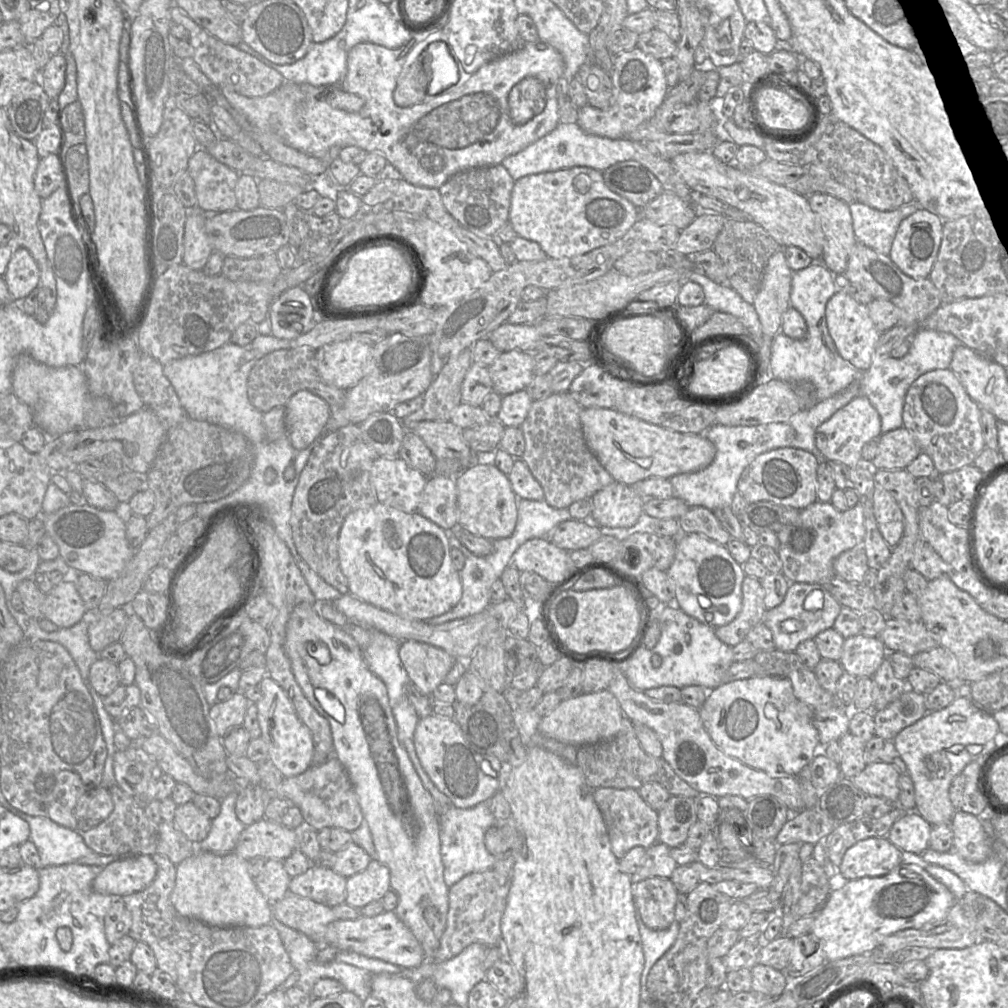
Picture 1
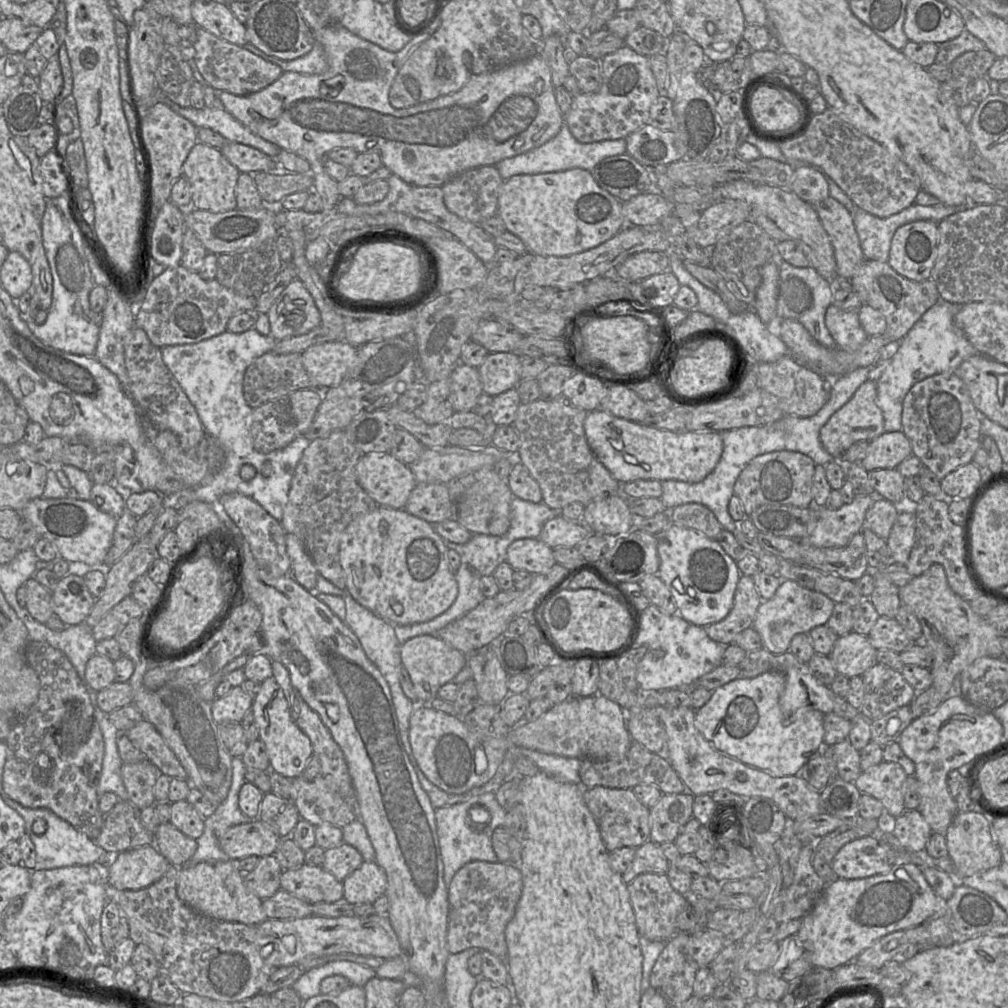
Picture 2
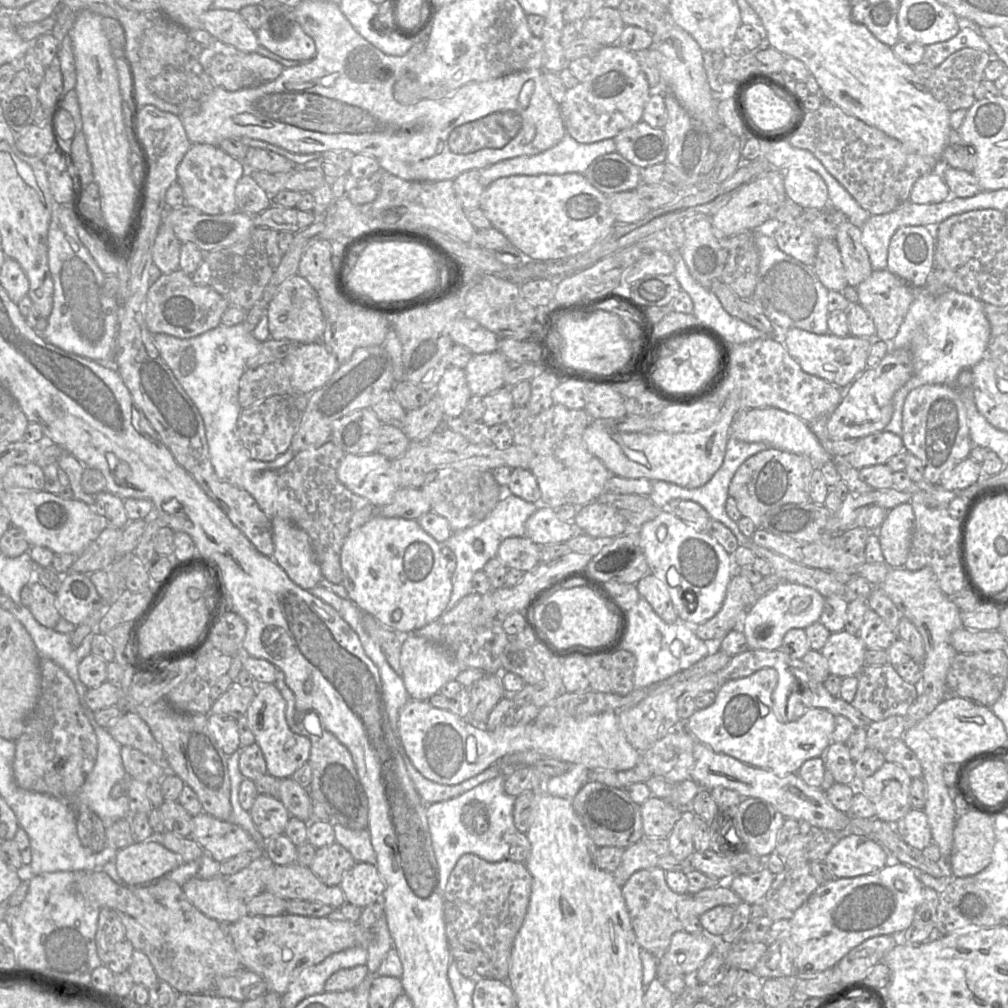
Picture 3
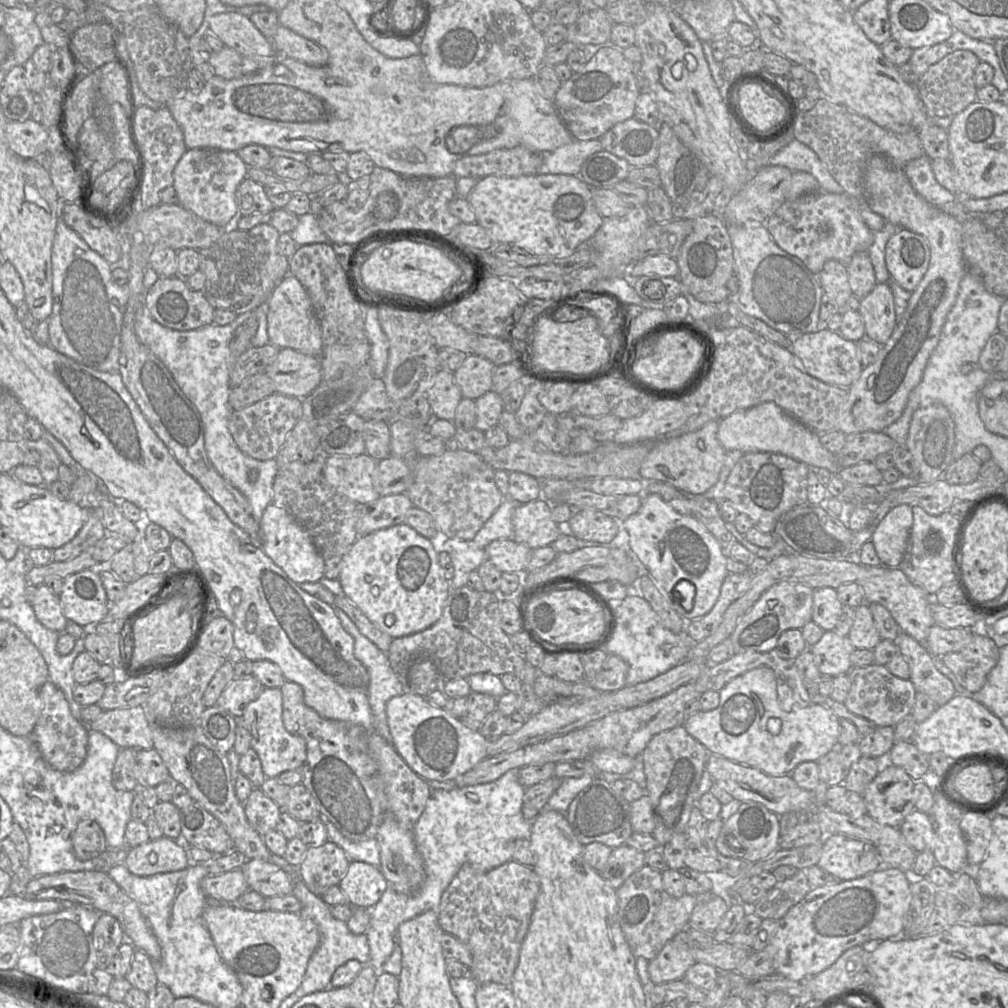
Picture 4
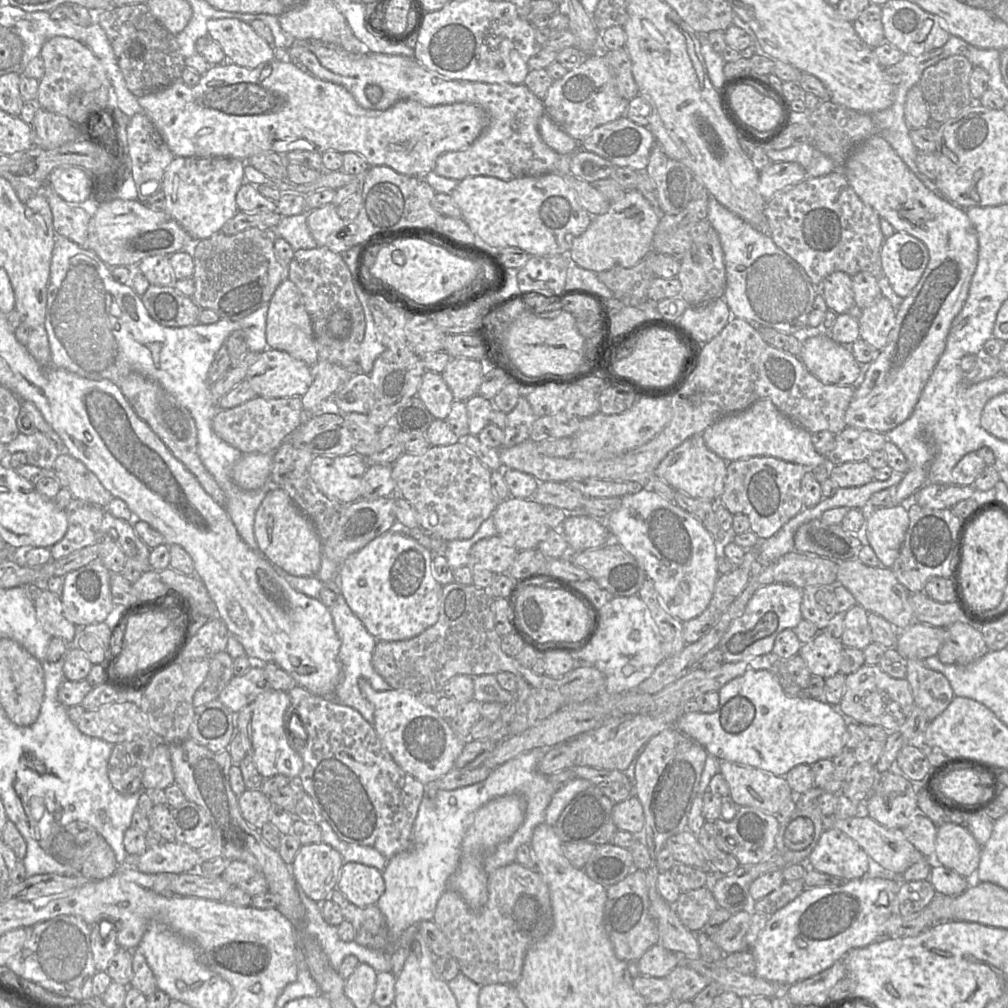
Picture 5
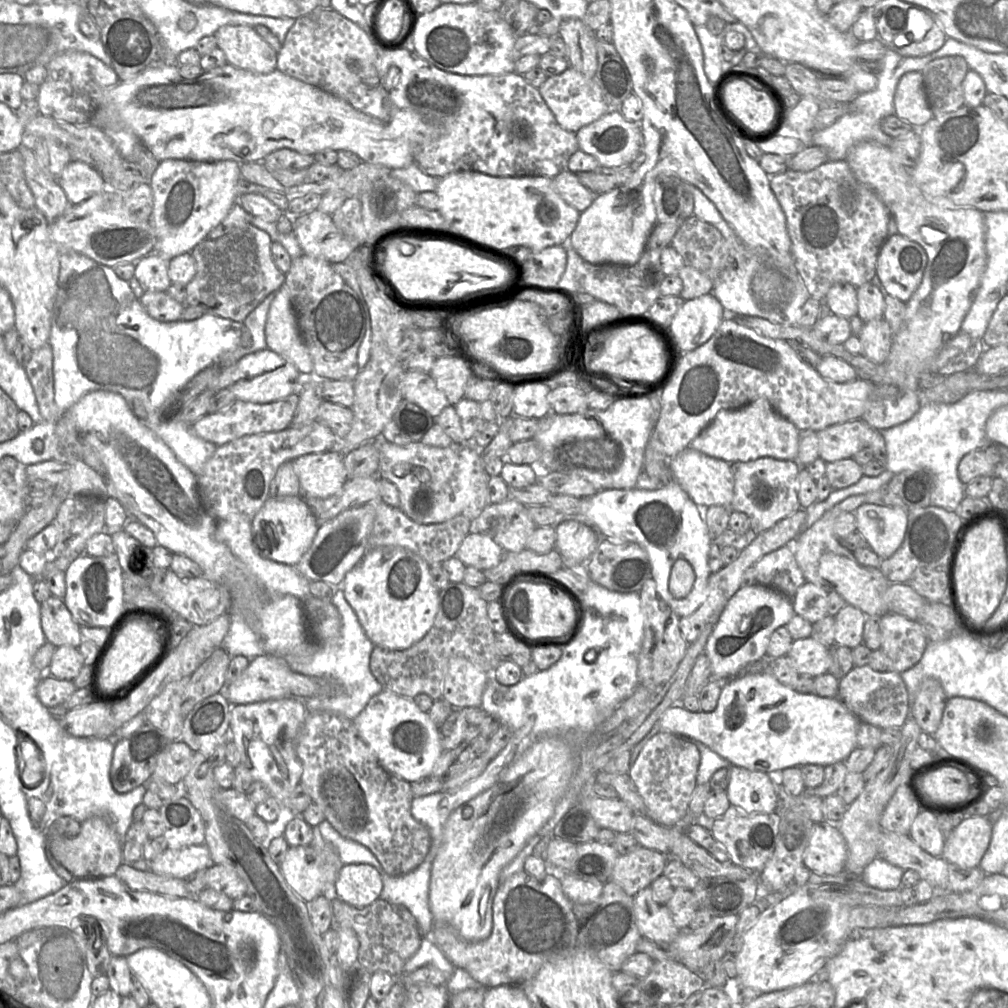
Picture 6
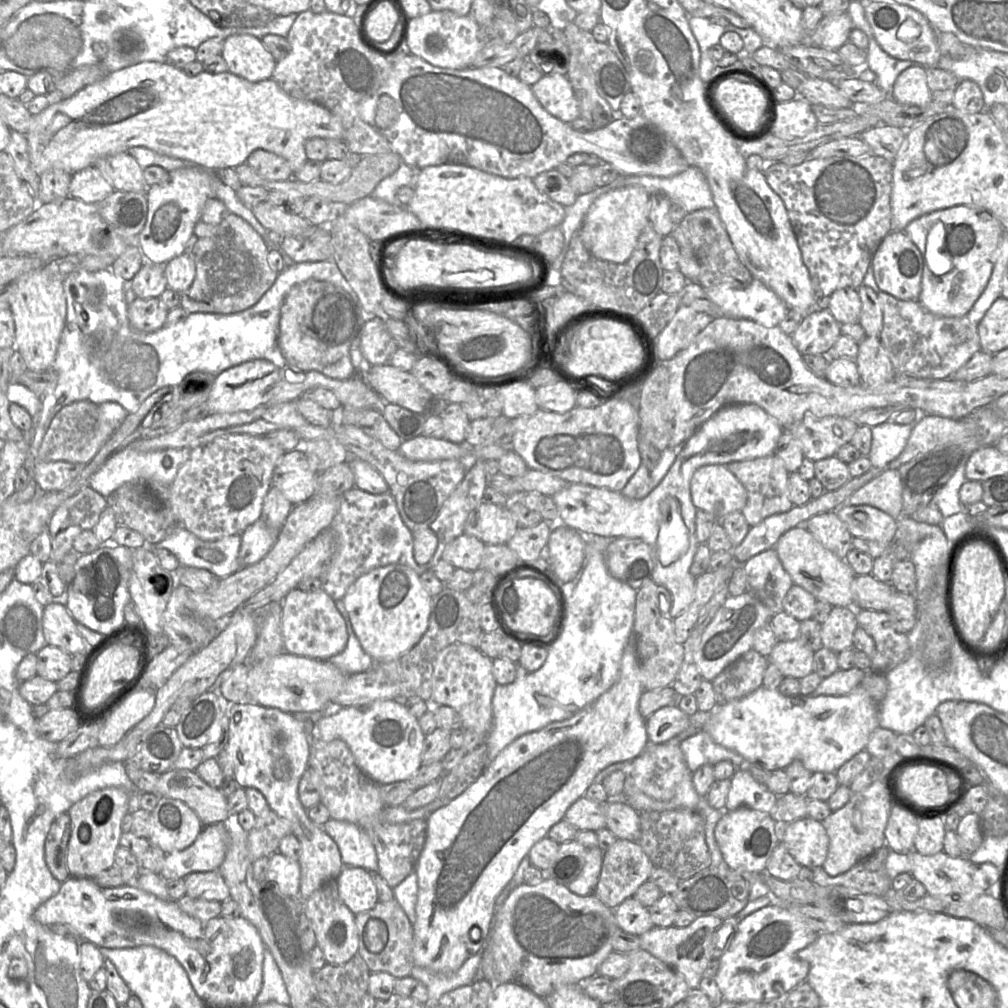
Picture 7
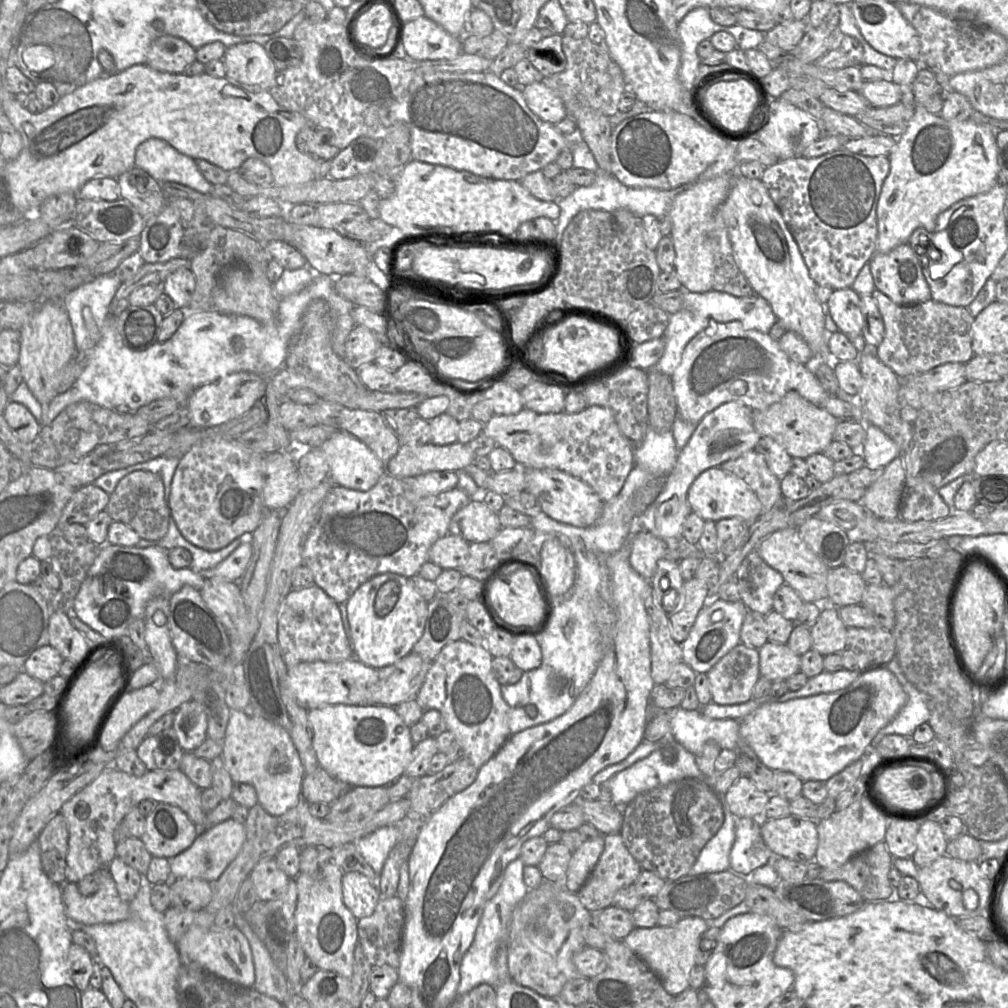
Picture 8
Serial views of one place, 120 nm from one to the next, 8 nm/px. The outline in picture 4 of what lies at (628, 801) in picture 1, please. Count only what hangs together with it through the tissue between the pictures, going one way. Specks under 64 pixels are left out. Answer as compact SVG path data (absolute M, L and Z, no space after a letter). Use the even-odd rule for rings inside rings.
M615 773L599 774L571 802L565 816L581 844L600 842L611 848L616 848L625 844L626 840L632 835L631 803L612 787L612 783L620 777L621 775Z

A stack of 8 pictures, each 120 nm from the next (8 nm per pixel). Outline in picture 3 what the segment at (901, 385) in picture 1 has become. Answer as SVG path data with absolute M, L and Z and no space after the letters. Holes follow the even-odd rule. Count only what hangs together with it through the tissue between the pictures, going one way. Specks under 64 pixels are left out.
M926 289L917 290L916 296L895 338L891 350L906 349L912 358L909 380L893 396L893 415L884 431L901 436L904 402L915 388L926 384L956 386L963 369L970 369L987 354L990 341L990 324L984 313L984 303L955 290L930 294Z

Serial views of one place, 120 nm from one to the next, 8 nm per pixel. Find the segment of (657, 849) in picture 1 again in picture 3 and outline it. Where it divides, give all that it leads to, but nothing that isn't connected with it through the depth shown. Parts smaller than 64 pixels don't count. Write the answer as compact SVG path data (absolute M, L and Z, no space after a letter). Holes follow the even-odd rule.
M643 842L625 848L618 868L613 872L616 883L623 887L632 874L642 869L657 867L659 856Z

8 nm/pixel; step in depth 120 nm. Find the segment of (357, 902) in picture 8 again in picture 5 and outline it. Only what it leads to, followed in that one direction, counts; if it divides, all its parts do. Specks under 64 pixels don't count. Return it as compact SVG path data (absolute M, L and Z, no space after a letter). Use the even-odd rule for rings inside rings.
M344 862L337 881L337 889L358 907L377 903L385 891L382 871L356 862Z

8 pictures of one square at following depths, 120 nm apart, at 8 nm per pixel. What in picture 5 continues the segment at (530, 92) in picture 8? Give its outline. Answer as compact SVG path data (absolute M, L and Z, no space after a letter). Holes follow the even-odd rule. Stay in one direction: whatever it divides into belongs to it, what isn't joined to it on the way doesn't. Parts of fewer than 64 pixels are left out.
M602 52L587 56L581 65L553 81L543 99L545 113L577 142L581 142L596 127L624 116L628 102L619 95Z

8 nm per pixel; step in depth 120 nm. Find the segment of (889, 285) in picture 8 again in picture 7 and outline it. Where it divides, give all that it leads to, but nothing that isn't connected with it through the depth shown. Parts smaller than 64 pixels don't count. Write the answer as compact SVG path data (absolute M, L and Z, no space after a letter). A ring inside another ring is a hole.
M891 231L873 254L871 266L874 279L882 292L900 300L917 300L921 292L924 260L916 245L904 231Z

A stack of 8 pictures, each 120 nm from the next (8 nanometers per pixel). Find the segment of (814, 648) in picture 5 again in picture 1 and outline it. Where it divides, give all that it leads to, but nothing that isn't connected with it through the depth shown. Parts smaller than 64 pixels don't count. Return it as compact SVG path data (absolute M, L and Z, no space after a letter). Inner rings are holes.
M859 633L845 638L839 663L852 676L872 677L887 654L888 651L879 637Z

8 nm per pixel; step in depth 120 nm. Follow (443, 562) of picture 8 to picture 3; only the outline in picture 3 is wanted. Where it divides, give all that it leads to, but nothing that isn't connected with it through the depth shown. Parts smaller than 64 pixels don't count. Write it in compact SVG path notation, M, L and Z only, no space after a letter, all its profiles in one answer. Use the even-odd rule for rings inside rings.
M526 536L510 537L502 541L497 558L508 569L529 571L541 563L541 546Z

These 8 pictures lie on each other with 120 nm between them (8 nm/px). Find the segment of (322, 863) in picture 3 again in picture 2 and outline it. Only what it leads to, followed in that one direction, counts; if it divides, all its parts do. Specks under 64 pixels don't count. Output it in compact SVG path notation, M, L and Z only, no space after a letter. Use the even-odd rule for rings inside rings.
M341 843L325 849L322 868L330 872L337 880L343 880L355 871L364 859L357 849L347 843Z

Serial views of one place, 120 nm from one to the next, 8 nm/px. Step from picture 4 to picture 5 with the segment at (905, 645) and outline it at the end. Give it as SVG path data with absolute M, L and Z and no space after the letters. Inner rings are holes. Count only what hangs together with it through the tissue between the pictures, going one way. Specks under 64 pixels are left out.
M907 659L906 680L914 705L926 712L929 722L939 716L955 697L946 677L926 667L923 660Z

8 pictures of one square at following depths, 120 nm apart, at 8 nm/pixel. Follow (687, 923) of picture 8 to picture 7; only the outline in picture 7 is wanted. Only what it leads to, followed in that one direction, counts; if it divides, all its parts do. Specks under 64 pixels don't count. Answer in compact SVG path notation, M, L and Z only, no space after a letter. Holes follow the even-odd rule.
M700 916L685 928L653 927L639 936L640 947L679 972L691 989L697 988L713 958L714 934L722 921L715 916Z

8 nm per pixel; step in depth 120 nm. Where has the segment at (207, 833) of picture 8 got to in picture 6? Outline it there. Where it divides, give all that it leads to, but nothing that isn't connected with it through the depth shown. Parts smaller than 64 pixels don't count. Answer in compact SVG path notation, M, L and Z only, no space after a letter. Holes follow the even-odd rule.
M205 843L186 848L166 848L159 856L149 862L150 871L158 875L184 879L213 864L209 848Z

